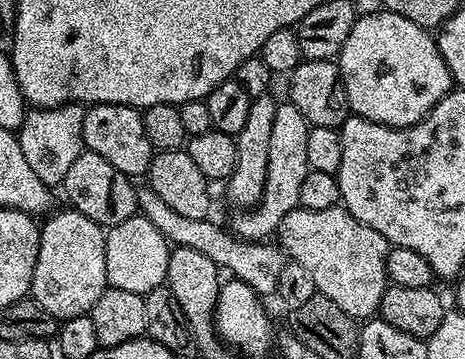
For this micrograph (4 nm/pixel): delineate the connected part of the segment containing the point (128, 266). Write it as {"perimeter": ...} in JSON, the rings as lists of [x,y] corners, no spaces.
{"perimeter":[[[141,215],[110,226],[105,233],[105,275],[108,286],[144,295],[160,288],[167,279],[171,251],[172,246],[165,235],[161,235],[161,231],[157,231],[157,227],[153,227],[153,223]]]}

